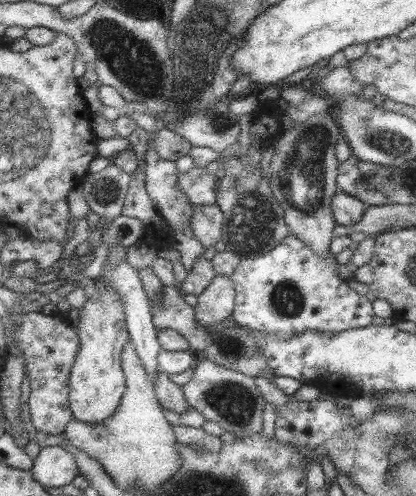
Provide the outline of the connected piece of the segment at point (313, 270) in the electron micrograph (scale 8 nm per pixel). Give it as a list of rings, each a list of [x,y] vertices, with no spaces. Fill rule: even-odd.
[[[292,234],[255,259],[241,259],[229,276],[236,285],[233,321],[237,326],[274,335],[278,340],[305,332],[334,334],[371,325],[373,301],[349,287],[337,275],[337,265],[333,254],[319,255]]]

